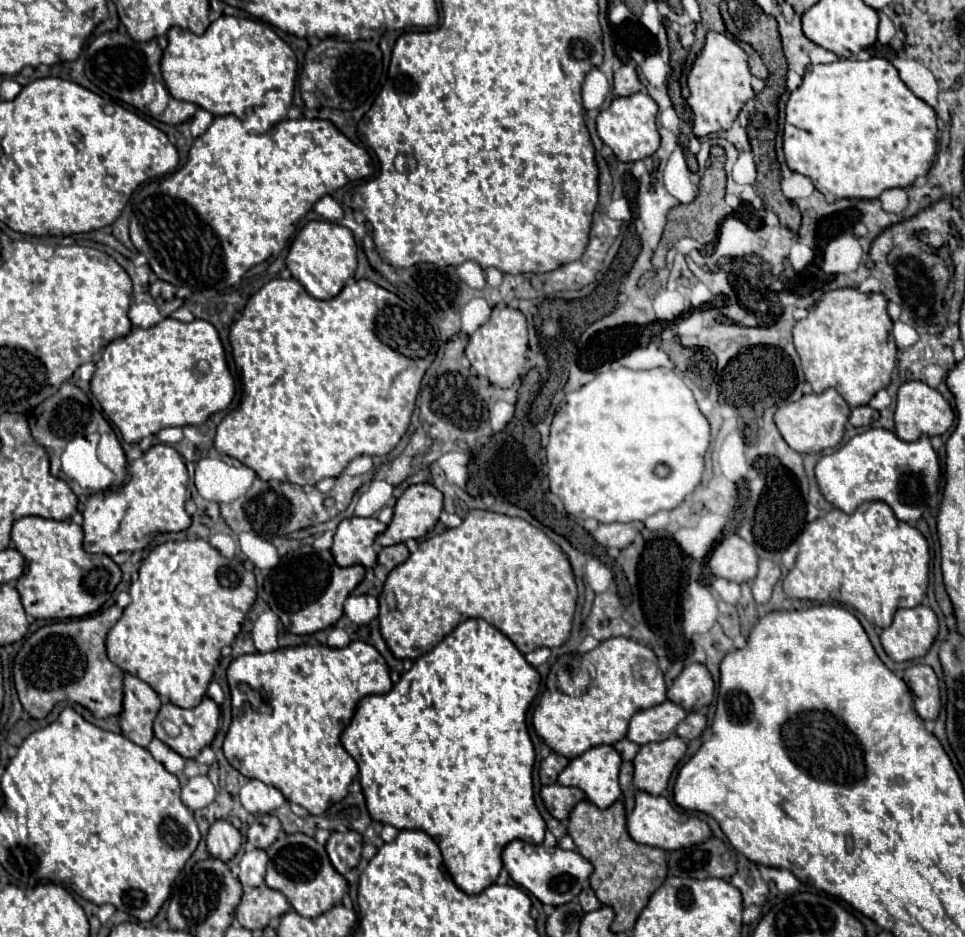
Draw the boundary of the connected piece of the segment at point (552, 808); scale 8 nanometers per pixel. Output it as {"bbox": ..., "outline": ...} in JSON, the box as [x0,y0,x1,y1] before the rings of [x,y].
{"bbox":[540,785,584,821],"outline":[[[548,785],[548,787],[542,787],[540,797],[542,797],[546,809],[550,811],[550,815],[556,817],[558,821],[564,821],[564,819],[568,819],[568,813],[572,811],[572,807],[584,799],[584,793],[576,787]]]}

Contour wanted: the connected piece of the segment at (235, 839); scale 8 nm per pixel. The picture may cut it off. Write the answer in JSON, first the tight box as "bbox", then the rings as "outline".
{"bbox":[206,819,242,861],"outline":[[[218,819],[216,823],[212,823],[206,835],[208,853],[220,861],[230,861],[240,849],[240,843],[242,843],[240,831],[226,819]]]}

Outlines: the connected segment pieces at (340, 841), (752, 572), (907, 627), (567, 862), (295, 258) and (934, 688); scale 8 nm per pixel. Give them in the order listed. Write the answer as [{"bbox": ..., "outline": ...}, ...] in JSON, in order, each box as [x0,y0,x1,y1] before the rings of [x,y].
[{"bbox":[326,831,362,873],"outline":[[[334,831],[326,843],[328,857],[338,873],[346,873],[360,863],[362,851],[362,835],[356,831],[338,833]]]},{"bbox":[708,535,758,583],"outline":[[[738,535],[722,539],[708,557],[708,567],[716,577],[724,577],[734,583],[752,581],[758,573],[758,555],[750,543]]]},{"bbox":[880,607,938,661],"outline":[[[930,607],[898,609],[888,629],[880,633],[884,651],[894,661],[910,661],[924,657],[938,633],[938,621]]]},{"bbox":[502,839,592,905],"outline":[[[520,839],[504,847],[502,861],[512,881],[516,881],[520,887],[530,891],[534,897],[538,897],[546,905],[564,905],[576,899],[592,873],[592,863],[586,861],[576,851],[564,851],[560,847],[544,849],[542,845],[530,845]]]},{"bbox":[286,221,356,299],"outline":[[[308,221],[290,245],[286,267],[314,299],[332,299],[356,271],[356,243],[350,229],[330,221]]]},{"bbox":[904,665,940,721],"outline":[[[912,665],[904,671],[904,681],[914,695],[914,711],[926,721],[934,721],[940,713],[940,689],[932,667]]]}]

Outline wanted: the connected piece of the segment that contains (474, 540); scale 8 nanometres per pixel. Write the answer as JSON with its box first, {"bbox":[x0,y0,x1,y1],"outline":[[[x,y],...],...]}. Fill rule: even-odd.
{"bbox":[378,509,578,659],"outline":[[[472,509],[460,527],[422,541],[404,563],[394,567],[378,597],[378,619],[380,633],[398,659],[418,659],[470,617],[486,619],[526,655],[538,647],[560,647],[568,639],[576,599],[578,591],[568,557],[550,537],[524,519]]]}

